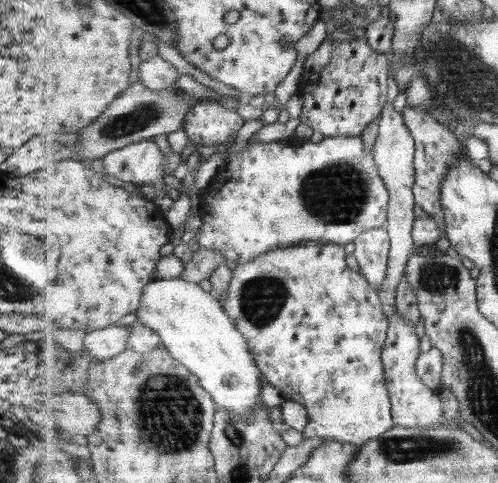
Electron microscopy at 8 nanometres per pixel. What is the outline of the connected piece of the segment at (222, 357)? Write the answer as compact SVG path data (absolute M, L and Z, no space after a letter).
M181 278L157 279L151 281L143 288L141 304L135 312L136 322L142 323L155 331L159 341L166 351L181 362L183 366L199 377L203 388L211 394L216 407L223 407L233 413L249 414L257 402L262 403L261 375L262 370L258 367L254 353L250 351L249 343L243 333L235 326L235 323L227 315L221 300L211 292L203 290L196 282Z

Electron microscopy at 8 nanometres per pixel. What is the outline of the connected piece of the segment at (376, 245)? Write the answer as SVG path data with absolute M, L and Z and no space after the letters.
M386 228L367 232L358 241L355 255L359 271L377 290L388 277L391 242Z

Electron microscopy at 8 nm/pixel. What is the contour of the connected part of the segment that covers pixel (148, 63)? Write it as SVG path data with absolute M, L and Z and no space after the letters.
M158 55L145 61L138 60L141 63L139 65L139 74L142 84L153 90L177 88L177 80L179 80L180 75L171 62L163 60Z

